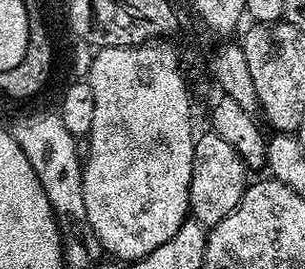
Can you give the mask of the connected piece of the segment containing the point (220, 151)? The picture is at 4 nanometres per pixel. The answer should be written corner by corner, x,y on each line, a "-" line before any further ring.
209,129
203,131
203,135
199,134
194,140
190,215
193,222
200,223
209,229
220,221
224,221
224,217
228,217
228,213
232,213
240,205
242,194
246,192
248,186
248,178
246,179
248,169
240,153
236,153
236,149
232,149
232,145
224,141
224,137
220,137

